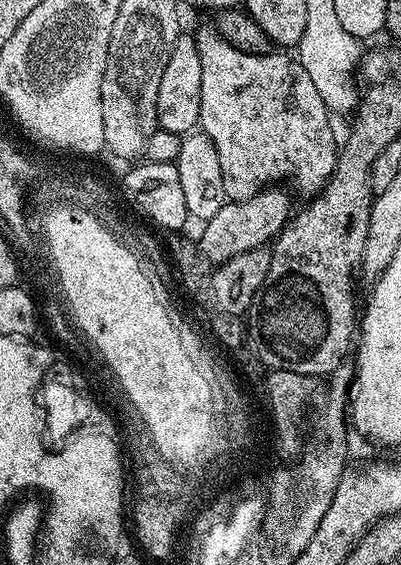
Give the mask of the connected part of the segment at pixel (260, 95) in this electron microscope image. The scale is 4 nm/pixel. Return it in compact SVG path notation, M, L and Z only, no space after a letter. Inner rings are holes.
M215 26L195 28L196 44L198 45L198 57L202 57L202 101L200 102L199 130L204 132L204 136L214 145L218 151L218 165L222 165L222 181L224 182L224 193L229 200L249 199L260 191L265 190L269 185L283 184L283 179L292 179L292 183L301 191L304 197L315 197L319 195L321 189L328 184L329 177L336 168L336 156L338 154L338 135L332 132L332 123L328 120L330 108L326 101L322 101L322 93L318 93L314 81L310 81L310 73L301 65L299 58L292 57L289 63L271 63L271 58L263 55L251 55L242 53L234 49L216 32Z

